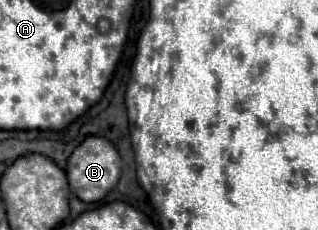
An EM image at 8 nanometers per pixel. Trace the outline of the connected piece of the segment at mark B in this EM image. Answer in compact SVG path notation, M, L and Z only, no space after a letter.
M88 135L70 155L68 159L68 167L66 167L66 175L70 181L70 189L74 195L78 195L78 199L86 201L86 203L94 203L100 201L116 183L120 177L120 155L116 151L116 147L104 139L104 137L94 137Z

